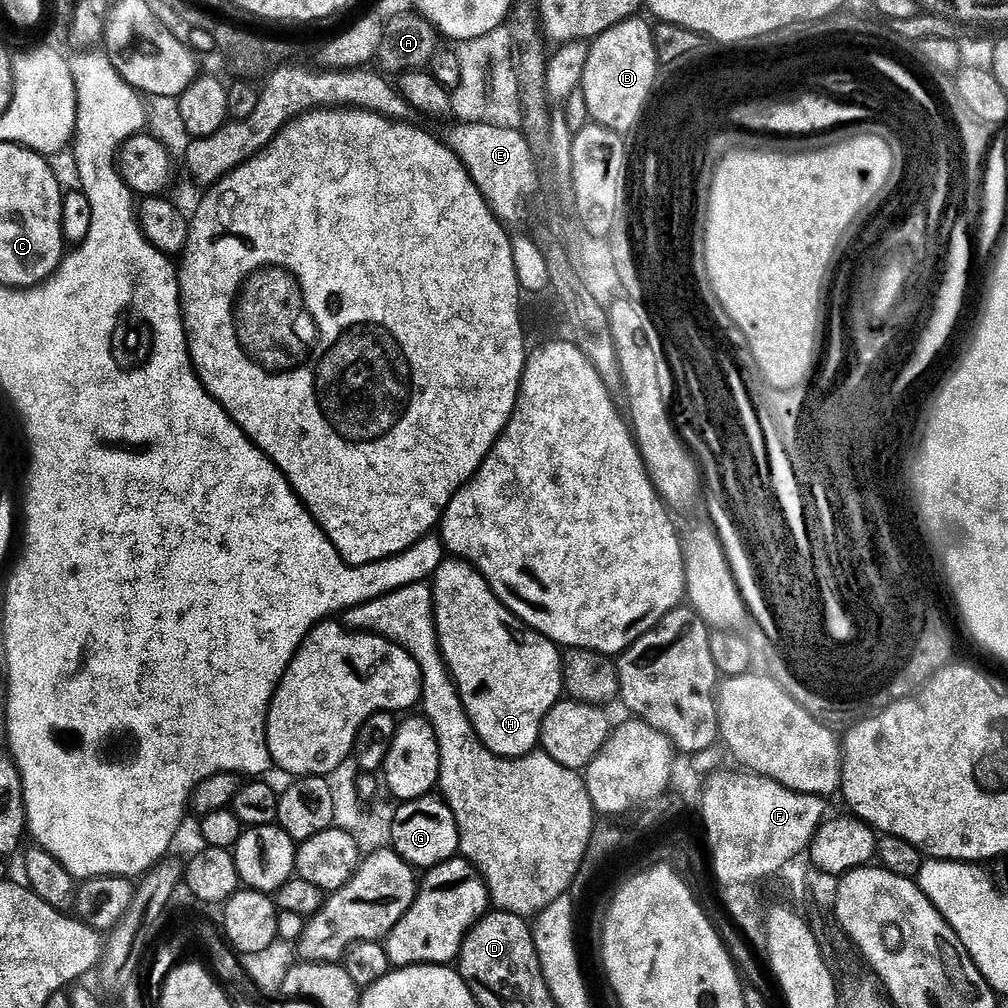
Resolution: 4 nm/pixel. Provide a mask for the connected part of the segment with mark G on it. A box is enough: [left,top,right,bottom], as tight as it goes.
[391,794,460,870]

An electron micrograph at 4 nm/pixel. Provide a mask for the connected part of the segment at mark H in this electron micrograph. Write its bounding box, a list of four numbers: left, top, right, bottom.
[430,558,566,758]

